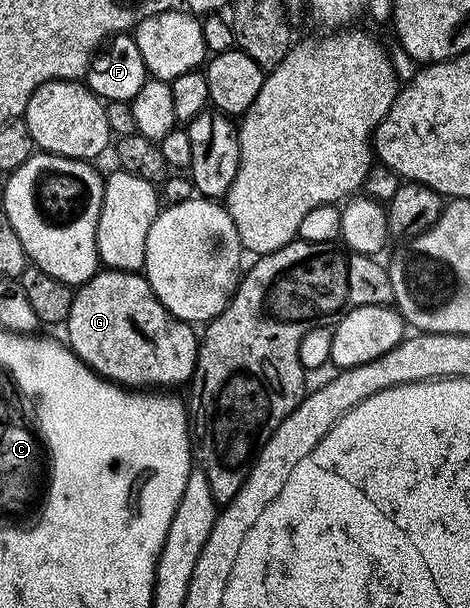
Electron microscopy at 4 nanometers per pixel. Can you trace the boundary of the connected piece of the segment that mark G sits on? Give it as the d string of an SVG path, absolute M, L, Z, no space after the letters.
M104 267L97 271L86 284L79 286L72 294L70 315L66 322L67 329L68 338L66 338L66 341L77 359L89 365L99 377L103 377L106 381L111 381L113 385L123 385L133 391L160 391L165 388L163 385L180 385L183 381L184 384L191 382L192 374L196 371L196 350L198 348L197 330L191 324L187 323L187 321L180 321L178 318L173 317L171 311L167 310L156 297L146 277L136 271Z

